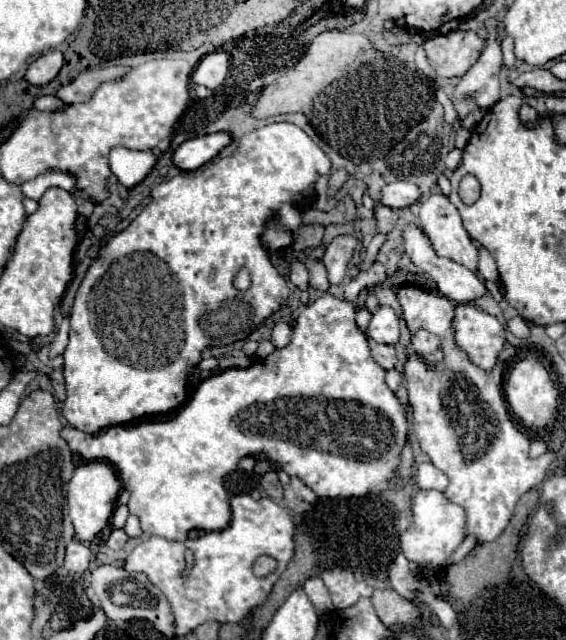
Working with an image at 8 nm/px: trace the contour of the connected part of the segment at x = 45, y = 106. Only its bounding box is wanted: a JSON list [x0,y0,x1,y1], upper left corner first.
[34,95,64,111]

